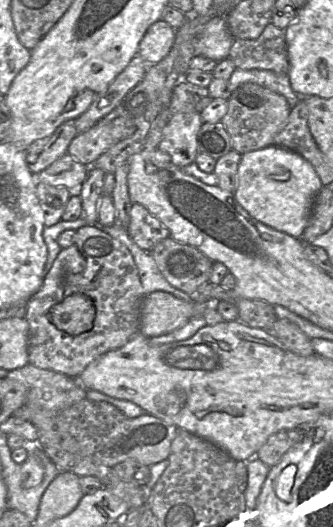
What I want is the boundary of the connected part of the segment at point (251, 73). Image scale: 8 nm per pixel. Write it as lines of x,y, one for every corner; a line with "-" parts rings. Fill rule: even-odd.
235,69
228,80
228,83
231,92
245,83
258,84
283,95
287,99
291,108
294,108
302,98
292,89
288,74
276,73
270,70

